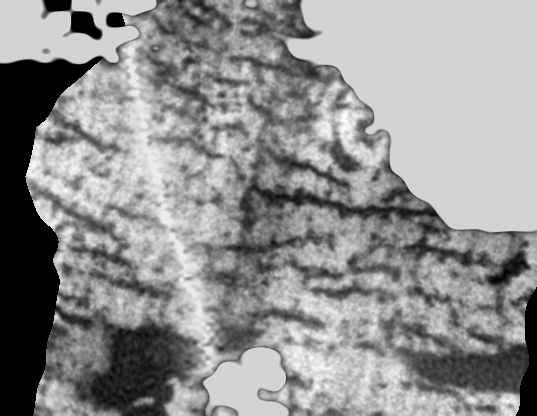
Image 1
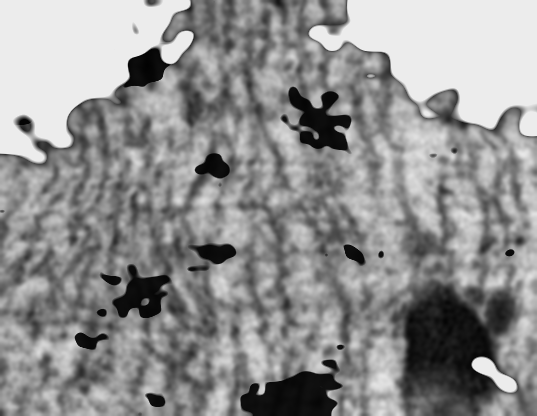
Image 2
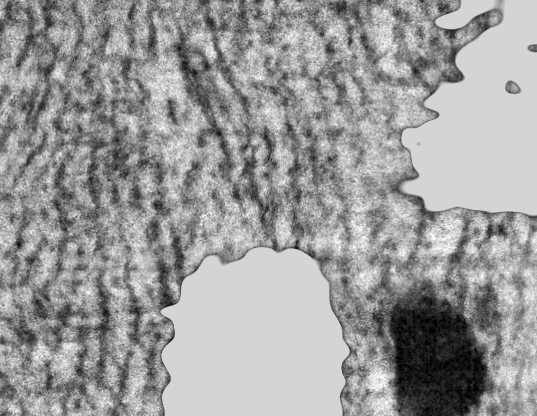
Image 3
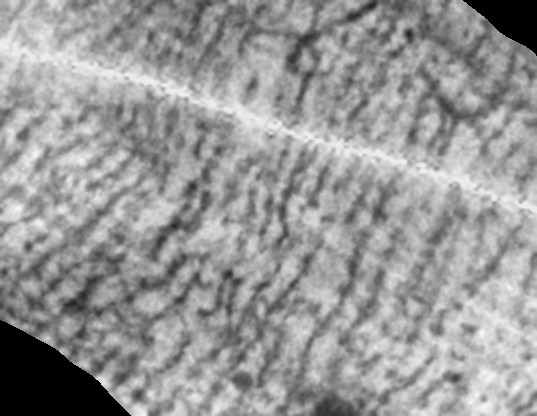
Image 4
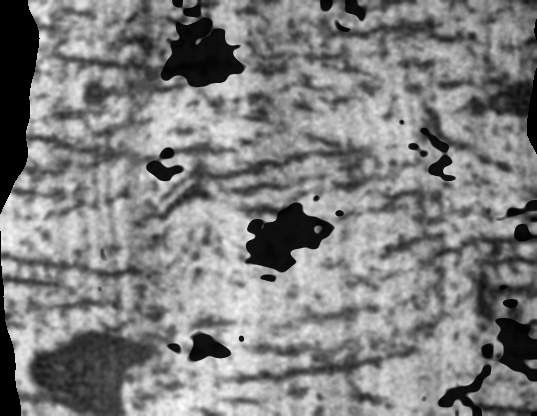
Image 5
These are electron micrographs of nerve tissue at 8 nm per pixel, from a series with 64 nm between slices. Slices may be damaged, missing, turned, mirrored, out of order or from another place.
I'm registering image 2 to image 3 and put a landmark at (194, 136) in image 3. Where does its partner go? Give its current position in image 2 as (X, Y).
(205, 147)

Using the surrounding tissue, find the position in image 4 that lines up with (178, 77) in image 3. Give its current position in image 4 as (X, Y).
(278, 65)

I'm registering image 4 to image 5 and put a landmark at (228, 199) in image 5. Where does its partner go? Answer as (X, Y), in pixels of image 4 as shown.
(257, 265)

